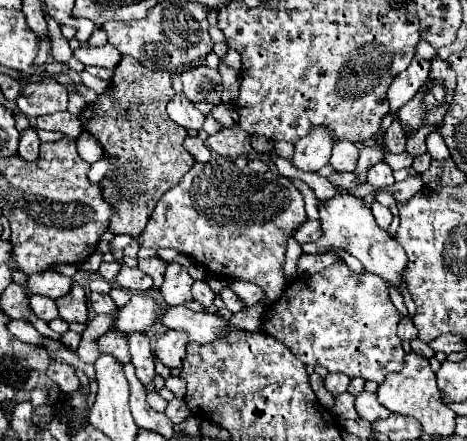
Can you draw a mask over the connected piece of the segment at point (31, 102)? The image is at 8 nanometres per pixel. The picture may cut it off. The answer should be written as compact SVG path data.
M56 80L32 82L22 90L16 106L26 118L64 112L68 108L68 90Z

